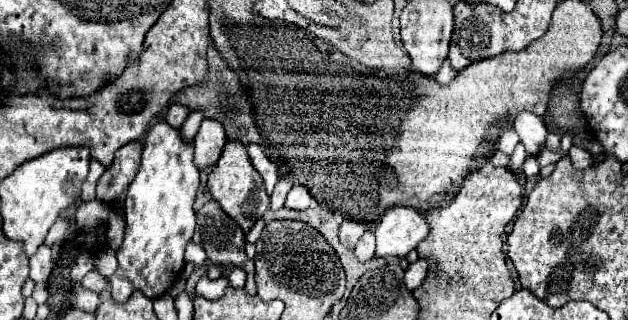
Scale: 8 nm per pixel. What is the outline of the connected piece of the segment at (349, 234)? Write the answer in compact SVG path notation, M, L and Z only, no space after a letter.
M344 218L340 226L340 240L345 246L354 249L366 230L374 230L376 226L378 222L352 222L352 218Z

